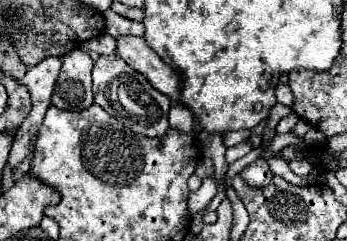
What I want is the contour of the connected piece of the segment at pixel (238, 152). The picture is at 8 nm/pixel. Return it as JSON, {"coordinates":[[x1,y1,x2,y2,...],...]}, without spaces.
{"coordinates":[[238,143,238,145,234,145,234,147,230,147,230,149,226,151,226,163,230,165,232,161,244,157,244,155,250,153,250,151,252,151,252,147,250,147,248,143]]}

